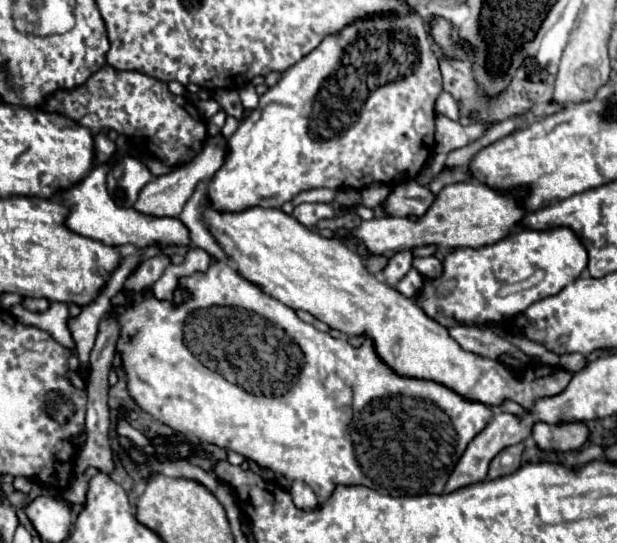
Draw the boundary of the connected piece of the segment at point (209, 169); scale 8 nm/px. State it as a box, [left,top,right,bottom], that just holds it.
[135,137,229,217]

